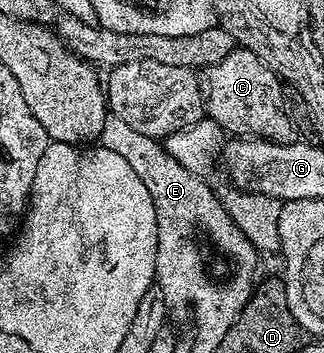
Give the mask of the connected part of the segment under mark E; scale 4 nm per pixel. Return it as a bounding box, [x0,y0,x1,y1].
[98,115,259,325]

